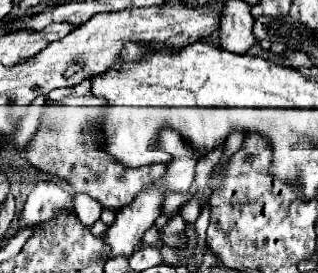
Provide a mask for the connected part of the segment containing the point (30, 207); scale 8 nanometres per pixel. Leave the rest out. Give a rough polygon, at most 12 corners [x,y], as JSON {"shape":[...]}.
{"shape":[[53,182],[31,190],[19,230],[47,222],[59,210],[71,212],[73,198]]}

